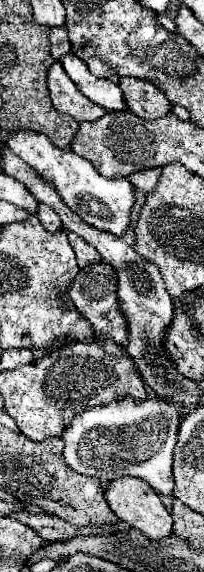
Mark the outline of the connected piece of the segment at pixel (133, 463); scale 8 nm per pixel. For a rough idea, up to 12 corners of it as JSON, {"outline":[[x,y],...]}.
{"outline":[[90,408],[64,430],[78,474],[172,496],[180,408]]}

